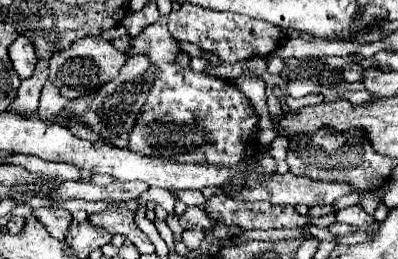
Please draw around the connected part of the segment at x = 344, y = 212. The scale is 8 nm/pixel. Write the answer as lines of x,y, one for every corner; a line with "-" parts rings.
351,205
347,209
341,209
337,211
337,221
339,223
349,223
349,225
357,225
357,227
363,227
363,225
373,225
375,219
371,215
367,215
363,211
363,207
359,205

